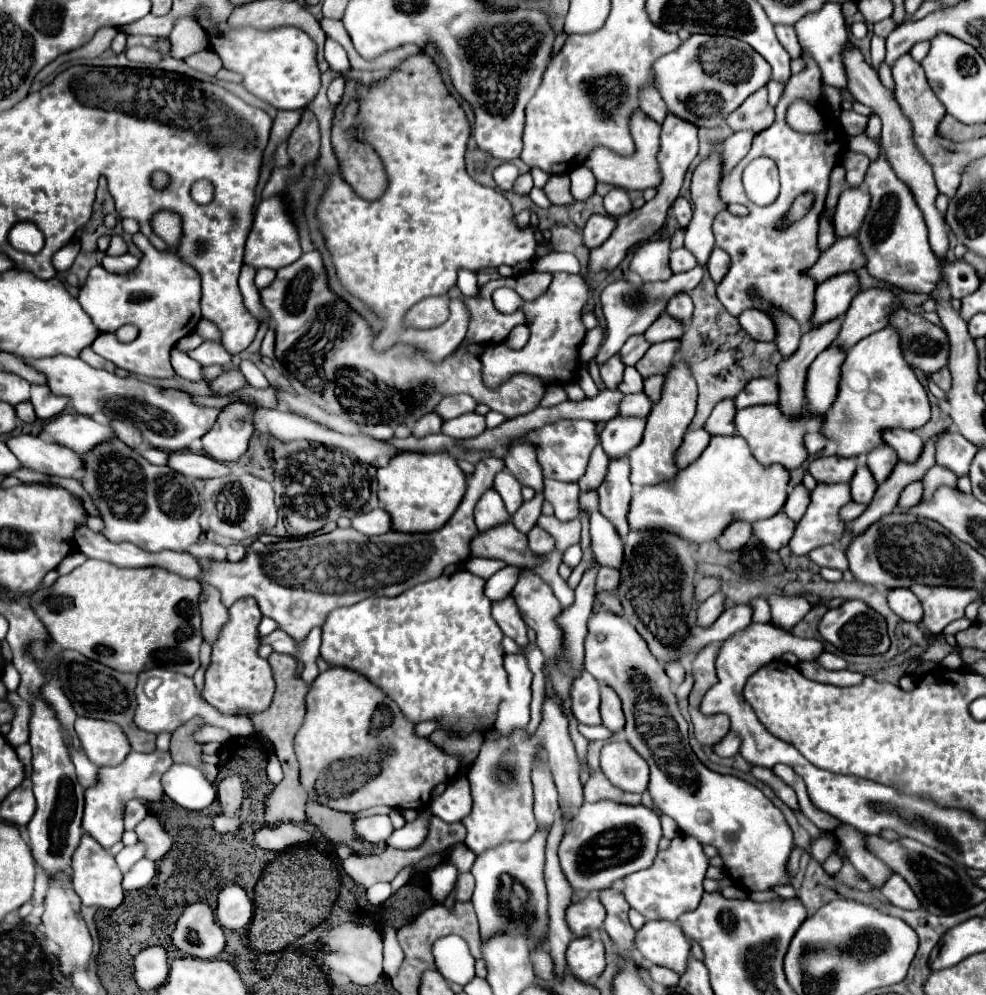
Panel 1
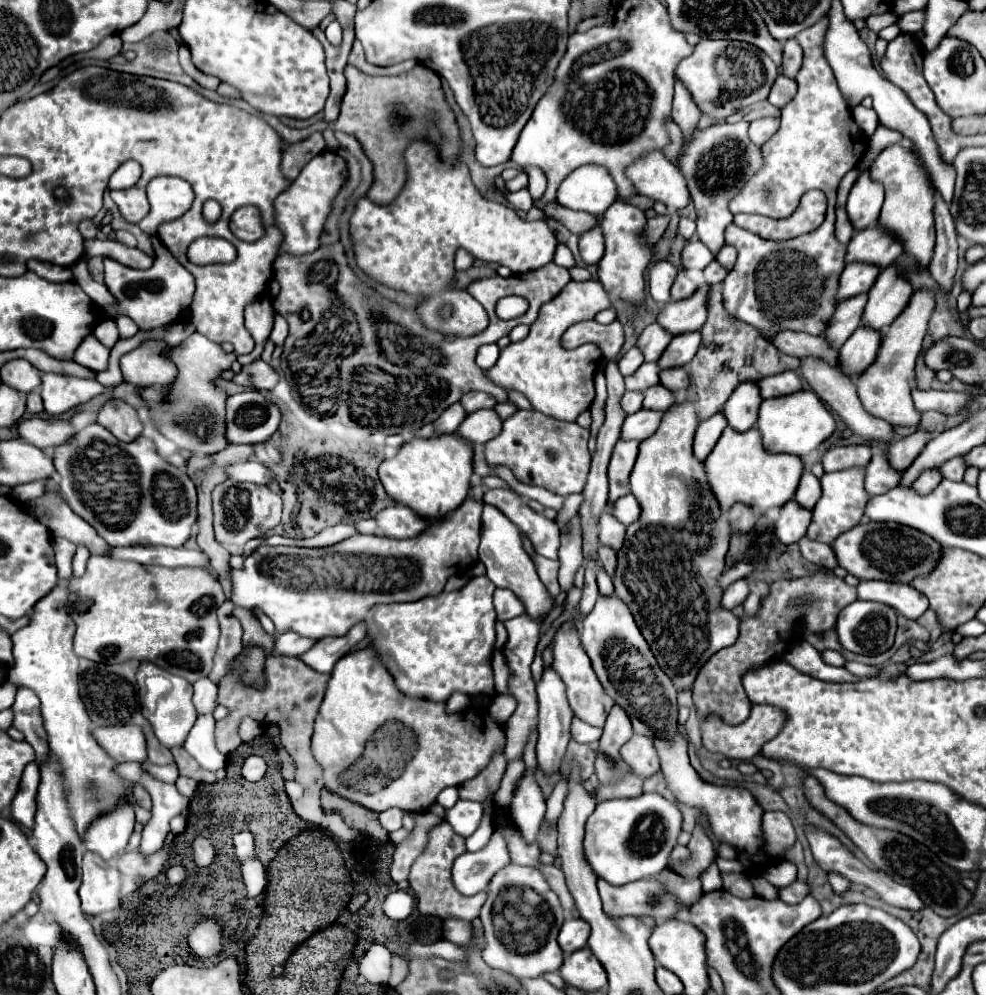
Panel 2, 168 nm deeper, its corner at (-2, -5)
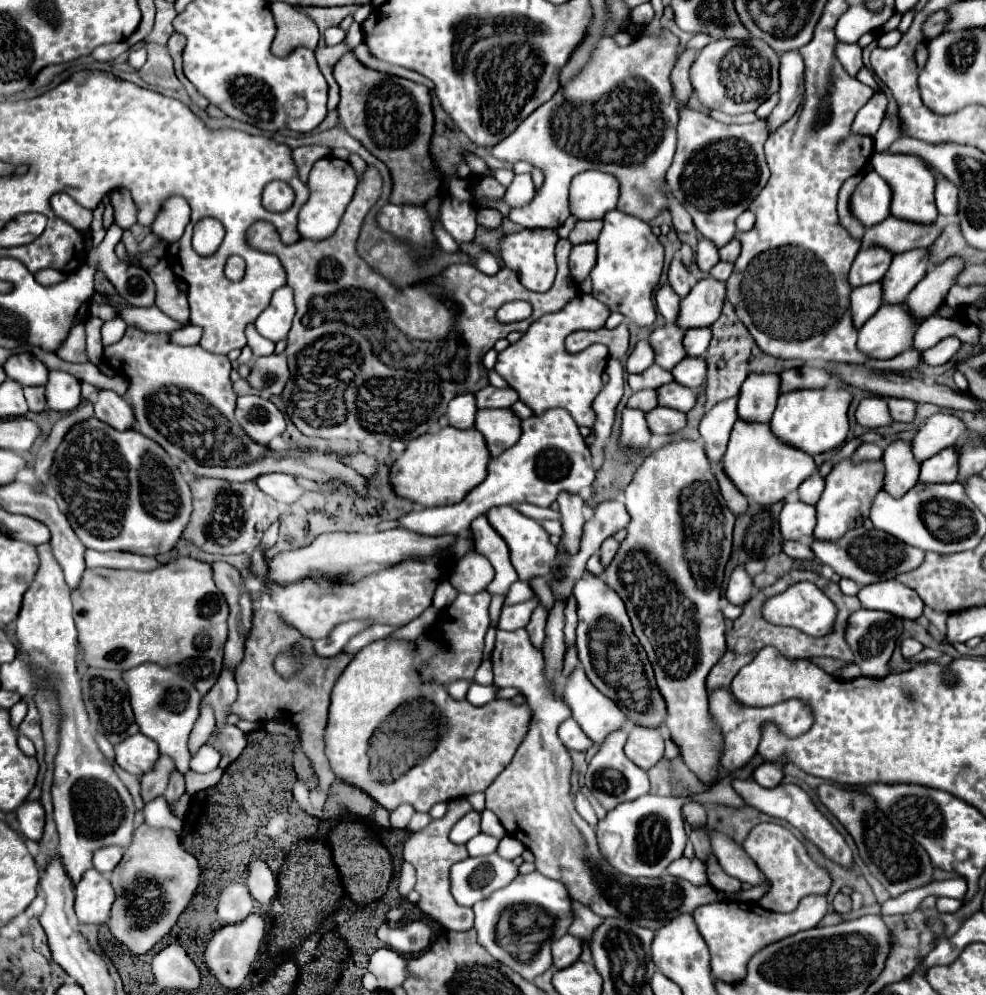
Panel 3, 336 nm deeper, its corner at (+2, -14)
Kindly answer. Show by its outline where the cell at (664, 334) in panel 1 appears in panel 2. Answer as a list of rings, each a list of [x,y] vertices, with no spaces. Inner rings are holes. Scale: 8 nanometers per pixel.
[[[701,287],[693,297],[685,299],[685,301],[669,301],[665,305],[665,309],[657,315],[657,323],[673,337],[691,333],[691,331],[699,331],[707,317],[707,313],[705,313],[707,289],[709,287]]]

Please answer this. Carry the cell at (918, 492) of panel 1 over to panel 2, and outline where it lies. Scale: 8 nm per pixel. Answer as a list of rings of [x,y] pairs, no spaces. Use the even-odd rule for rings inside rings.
[[[929,469],[919,475],[919,479],[913,483],[913,489],[919,495],[925,495],[925,493],[931,493],[939,485],[939,481],[941,481],[941,475],[937,473],[937,469]]]

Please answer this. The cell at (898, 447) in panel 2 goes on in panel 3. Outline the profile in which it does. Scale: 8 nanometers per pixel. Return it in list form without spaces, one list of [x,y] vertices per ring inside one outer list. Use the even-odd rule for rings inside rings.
[[[933,414],[927,420],[925,428],[919,428],[917,436],[913,438],[913,454],[917,462],[931,458],[945,448],[951,448],[955,442],[961,440],[961,434],[965,434],[965,430],[967,428],[963,420],[955,414]]]

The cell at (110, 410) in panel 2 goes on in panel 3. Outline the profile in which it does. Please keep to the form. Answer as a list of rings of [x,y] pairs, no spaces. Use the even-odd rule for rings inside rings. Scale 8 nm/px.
[[[99,390],[95,402],[95,416],[101,418],[101,422],[109,422],[109,426],[117,430],[125,430],[133,426],[131,406],[113,390]]]

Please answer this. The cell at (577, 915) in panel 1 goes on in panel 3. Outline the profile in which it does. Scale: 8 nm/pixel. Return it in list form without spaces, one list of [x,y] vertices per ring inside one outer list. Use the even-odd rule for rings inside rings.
[[[565,934],[557,942],[553,942],[551,950],[553,950],[553,968],[561,970],[579,960],[583,944],[577,942],[577,938],[573,938],[571,934]]]

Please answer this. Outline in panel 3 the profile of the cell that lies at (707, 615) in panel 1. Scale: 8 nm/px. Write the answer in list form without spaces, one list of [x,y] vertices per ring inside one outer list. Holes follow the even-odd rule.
[[[737,566],[729,578],[727,586],[727,600],[733,604],[745,604],[745,598],[751,598],[753,594],[753,578],[745,572],[743,566]]]

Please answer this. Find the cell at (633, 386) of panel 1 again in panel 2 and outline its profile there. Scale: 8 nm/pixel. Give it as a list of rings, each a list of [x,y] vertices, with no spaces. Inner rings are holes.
[[[643,363],[633,375],[625,377],[627,391],[645,391],[657,385],[657,363]]]

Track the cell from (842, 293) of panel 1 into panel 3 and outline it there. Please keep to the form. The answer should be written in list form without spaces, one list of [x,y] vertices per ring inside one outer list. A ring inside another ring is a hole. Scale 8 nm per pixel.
[[[869,246],[865,250],[859,250],[849,272],[851,286],[855,288],[861,284],[883,280],[891,260],[893,260],[893,254],[881,246]]]

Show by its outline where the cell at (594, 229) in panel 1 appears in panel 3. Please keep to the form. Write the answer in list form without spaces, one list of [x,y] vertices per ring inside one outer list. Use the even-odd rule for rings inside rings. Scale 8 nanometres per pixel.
[[[593,242],[587,244],[577,244],[571,248],[571,276],[573,280],[577,280],[577,284],[581,284],[581,280],[585,280],[591,272],[591,268],[595,266],[595,258],[597,258],[597,246]]]

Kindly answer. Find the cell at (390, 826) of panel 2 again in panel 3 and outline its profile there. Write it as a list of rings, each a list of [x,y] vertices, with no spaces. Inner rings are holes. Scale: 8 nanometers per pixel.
[[[401,804],[391,812],[391,828],[407,828],[413,814],[415,814],[415,808],[411,804]]]

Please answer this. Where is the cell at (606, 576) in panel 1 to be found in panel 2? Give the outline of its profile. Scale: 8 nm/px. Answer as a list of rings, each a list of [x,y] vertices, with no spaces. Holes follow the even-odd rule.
[[[601,545],[601,549],[599,549],[599,559],[601,559],[601,563],[603,563],[607,575],[613,577],[613,573],[615,573],[615,565],[617,565],[617,557],[615,557],[613,549],[607,549],[607,547]]]

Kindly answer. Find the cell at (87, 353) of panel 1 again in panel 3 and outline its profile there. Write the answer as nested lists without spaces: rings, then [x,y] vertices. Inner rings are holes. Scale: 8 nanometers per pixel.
[[[75,324],[63,344],[57,348],[57,356],[67,362],[87,362],[85,354],[85,324]]]

